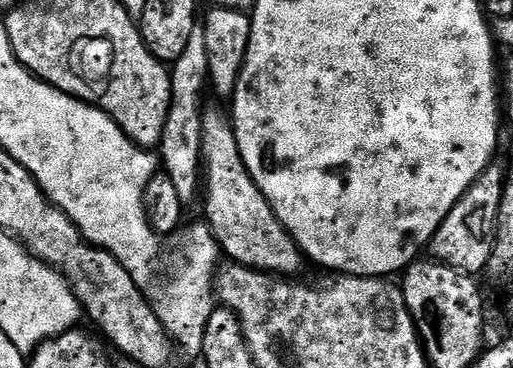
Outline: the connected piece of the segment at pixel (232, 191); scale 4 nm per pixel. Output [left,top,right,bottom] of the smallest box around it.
[202,113,304,276]

